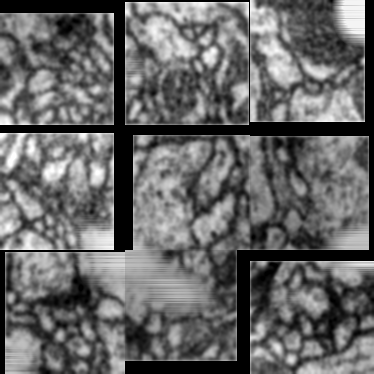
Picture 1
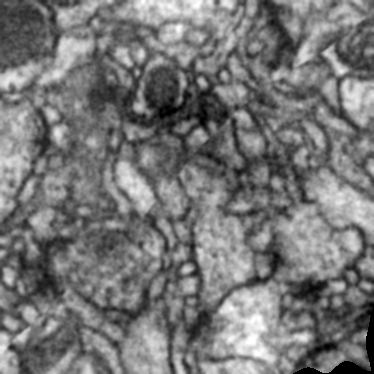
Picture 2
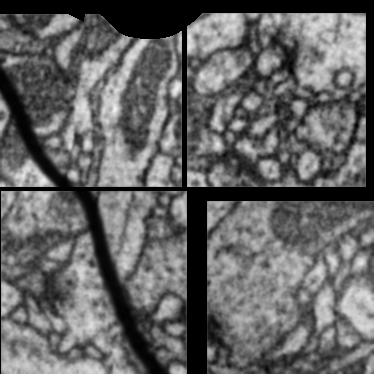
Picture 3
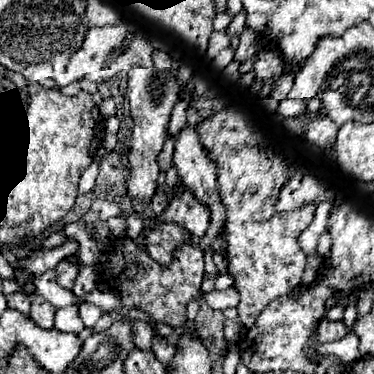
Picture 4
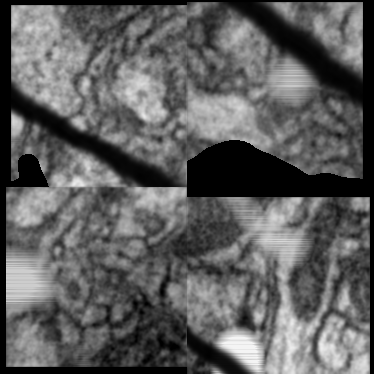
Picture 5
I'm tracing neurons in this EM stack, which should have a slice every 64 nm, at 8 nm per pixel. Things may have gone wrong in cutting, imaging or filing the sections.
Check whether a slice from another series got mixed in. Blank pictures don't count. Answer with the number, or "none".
none

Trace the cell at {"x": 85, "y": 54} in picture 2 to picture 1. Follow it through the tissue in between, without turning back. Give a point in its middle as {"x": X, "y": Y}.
{"x": 284, "y": 71}

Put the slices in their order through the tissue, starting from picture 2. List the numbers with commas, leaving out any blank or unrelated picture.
2, 4, 1, 5, 3

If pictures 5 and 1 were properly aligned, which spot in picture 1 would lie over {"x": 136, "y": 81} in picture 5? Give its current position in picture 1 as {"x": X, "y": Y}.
{"x": 49, "y": 259}

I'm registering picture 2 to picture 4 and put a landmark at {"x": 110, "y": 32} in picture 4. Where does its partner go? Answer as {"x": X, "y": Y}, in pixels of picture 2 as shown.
{"x": 76, "y": 42}

